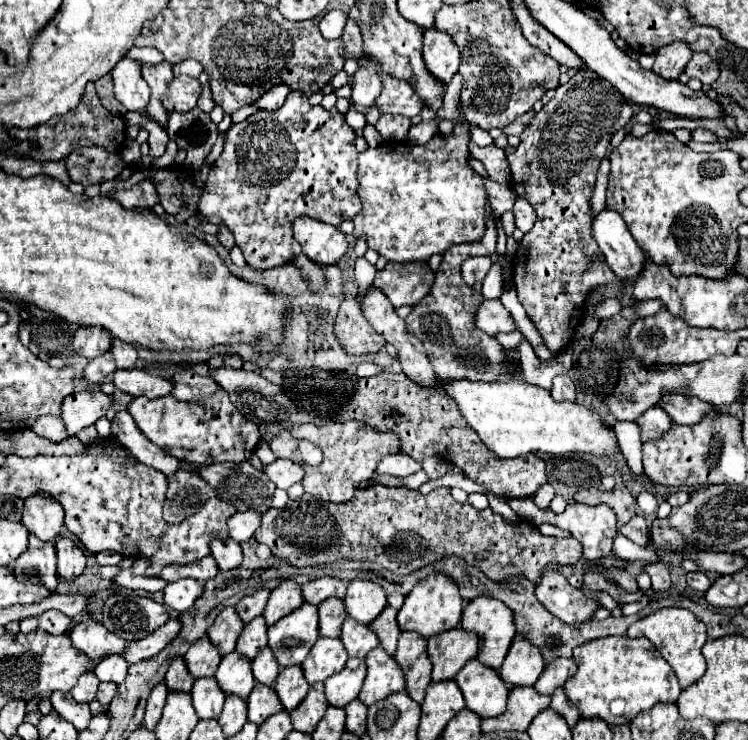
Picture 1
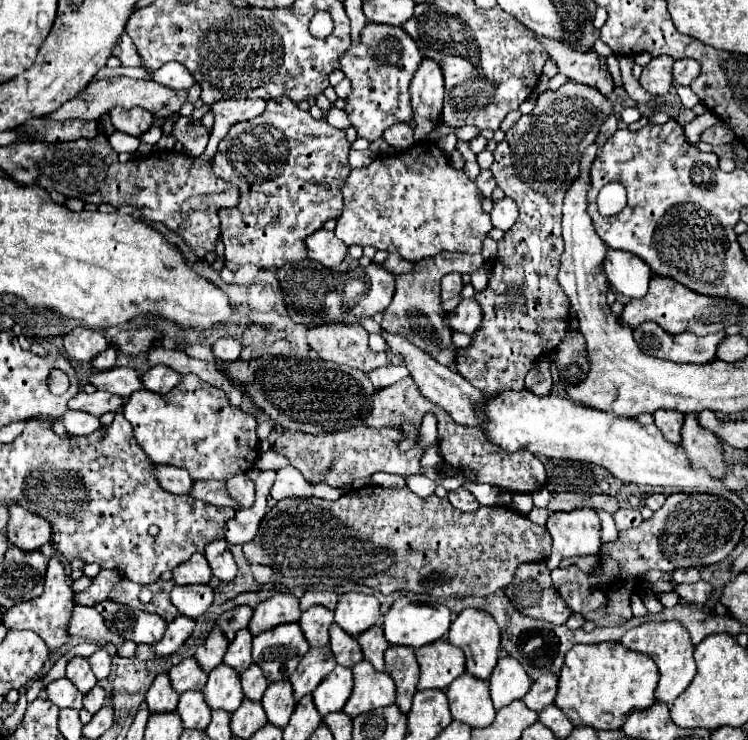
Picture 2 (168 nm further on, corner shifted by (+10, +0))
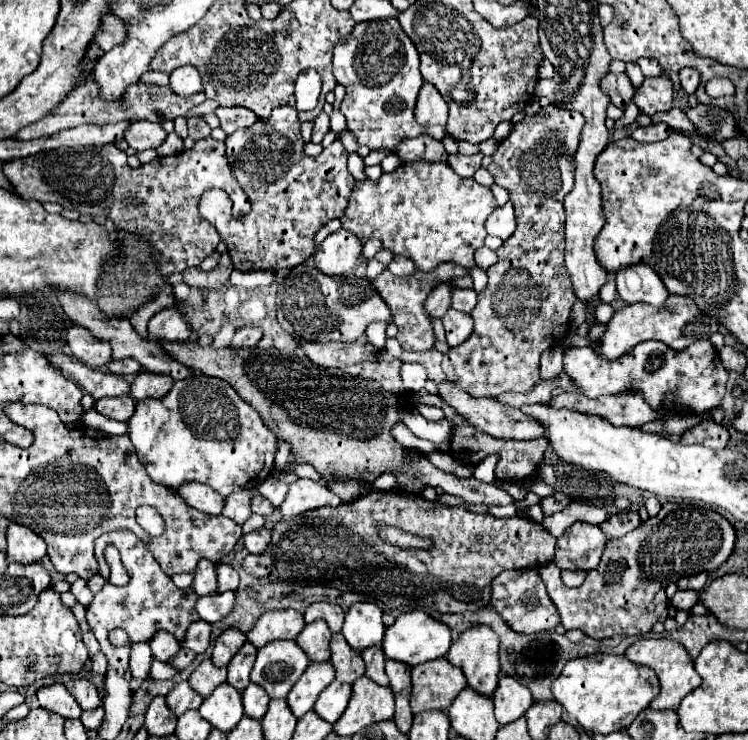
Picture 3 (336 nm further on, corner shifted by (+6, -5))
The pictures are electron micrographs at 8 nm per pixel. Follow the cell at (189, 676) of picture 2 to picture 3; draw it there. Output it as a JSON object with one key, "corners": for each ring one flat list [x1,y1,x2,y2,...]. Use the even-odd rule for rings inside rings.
{"corners":[[188,681,178,683,178,685,166,695,166,705,168,705,168,709,170,709,176,717,180,717,182,713,186,713,186,711,190,711,190,709,198,709,200,703,202,703,202,697,200,697,198,693,192,693]]}

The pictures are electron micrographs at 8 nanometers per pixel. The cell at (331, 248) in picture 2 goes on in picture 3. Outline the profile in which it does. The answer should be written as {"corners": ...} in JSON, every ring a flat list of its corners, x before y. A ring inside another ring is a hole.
{"corners":[[338,229,330,233,314,255,316,267,326,275,346,275,356,267,362,255,362,243,354,233]]}

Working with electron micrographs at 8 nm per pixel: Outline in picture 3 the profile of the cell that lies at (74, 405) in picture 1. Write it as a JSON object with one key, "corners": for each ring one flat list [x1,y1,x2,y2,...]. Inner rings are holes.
{"corners":[[126,395,126,397,108,397,108,399,100,399,94,403,94,409,108,417,108,419,116,419,116,421,128,421,134,415,134,407,136,401]]}

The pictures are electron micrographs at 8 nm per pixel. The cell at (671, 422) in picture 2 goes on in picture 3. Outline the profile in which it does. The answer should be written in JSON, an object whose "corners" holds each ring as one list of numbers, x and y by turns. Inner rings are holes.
{"corners":[[702,421,698,427,686,431,680,439,682,445,706,445,712,449,724,449,730,441,730,433,716,421]]}

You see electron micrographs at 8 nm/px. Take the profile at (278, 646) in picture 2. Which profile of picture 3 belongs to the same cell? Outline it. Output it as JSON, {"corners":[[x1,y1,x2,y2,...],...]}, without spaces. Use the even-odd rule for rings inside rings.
{"corners":[[274,641,258,649,250,681,260,685,270,699,282,699,308,667,306,653,296,641]]}

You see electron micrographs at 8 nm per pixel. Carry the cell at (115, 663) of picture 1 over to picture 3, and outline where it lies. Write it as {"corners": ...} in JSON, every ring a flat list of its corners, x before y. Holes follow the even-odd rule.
{"corners":[[102,651,90,655,90,661,92,661,92,667,90,667,92,673,98,673,98,675,104,675,106,673,106,657,104,657]]}

